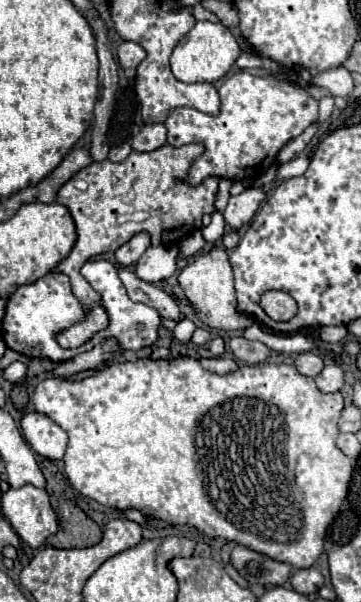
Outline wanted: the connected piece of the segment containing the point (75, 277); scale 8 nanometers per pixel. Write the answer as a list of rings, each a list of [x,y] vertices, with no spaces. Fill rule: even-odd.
[[[165,144],[153,152],[135,152],[133,150],[119,164],[113,164],[109,160],[93,162],[91,166],[77,172],[59,190],[57,202],[67,206],[75,220],[77,244],[71,250],[71,254],[57,266],[57,270],[71,278],[73,294],[81,300],[81,306],[85,310],[83,322],[77,322],[75,326],[57,334],[57,342],[61,348],[79,348],[81,344],[89,342],[97,332],[101,332],[109,326],[107,310],[101,308],[103,306],[101,296],[87,282],[79,282],[79,270],[91,256],[117,250],[119,246],[123,246],[129,238],[133,238],[139,232],[149,232],[153,246],[183,238],[185,234],[191,234],[193,230],[197,230],[201,226],[203,214],[215,212],[215,196],[219,192],[217,178],[207,178],[197,188],[185,188],[185,184],[177,182],[177,178],[175,178],[175,176],[185,176],[187,168],[189,168],[189,160],[195,160],[201,154],[203,154],[203,144],[187,144],[181,148],[173,148],[173,146]],[[73,180],[87,180],[89,190],[87,192],[75,190]],[[135,212],[147,212],[149,218],[135,222],[129,218]]]

